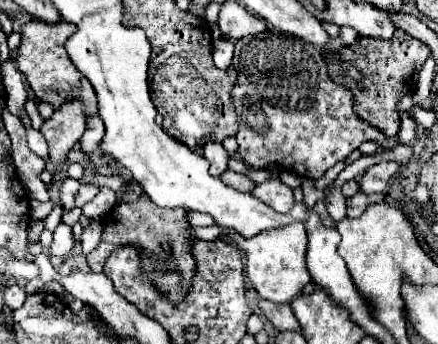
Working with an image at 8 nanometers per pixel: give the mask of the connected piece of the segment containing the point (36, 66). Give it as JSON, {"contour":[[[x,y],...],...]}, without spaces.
{"contour":[[[28,20],[22,24],[22,42],[16,52],[16,66],[26,76],[32,92],[40,102],[52,104],[54,110],[58,110],[64,102],[80,98],[84,104],[84,114],[92,116],[98,114],[98,100],[94,86],[88,82],[84,74],[76,70],[76,66],[70,62],[70,56],[64,50],[64,42],[74,34],[76,26],[68,22],[58,24],[46,24],[42,20]]]}

